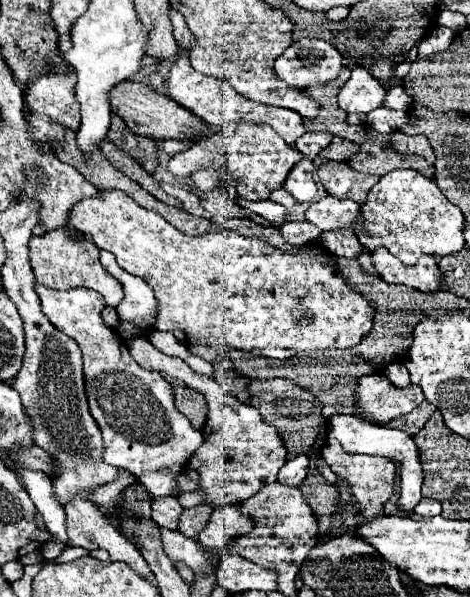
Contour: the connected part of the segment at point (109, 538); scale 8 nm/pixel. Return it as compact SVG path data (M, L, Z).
M70 502L70 506L64 506L64 510L66 510L66 528L70 534L72 546L82 546L88 550L104 548L110 552L112 560L122 560L130 564L134 570L138 570L138 574L150 576L152 570L150 566L146 566L146 560L142 558L142 554L138 554L138 550L130 544L130 540L126 540L114 526L110 526L110 522L102 516L102 512L92 502Z

